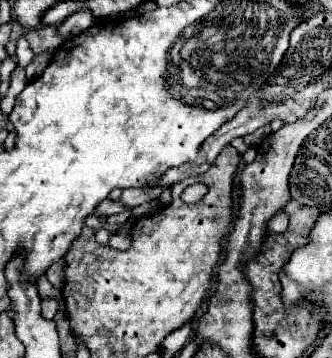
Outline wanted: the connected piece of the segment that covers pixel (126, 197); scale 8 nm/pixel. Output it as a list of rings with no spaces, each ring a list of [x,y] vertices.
[[[153,187],[153,189],[125,189],[121,195],[121,203],[129,205],[129,207],[137,207],[143,205],[151,199],[157,199],[161,193],[165,191],[165,187]]]

